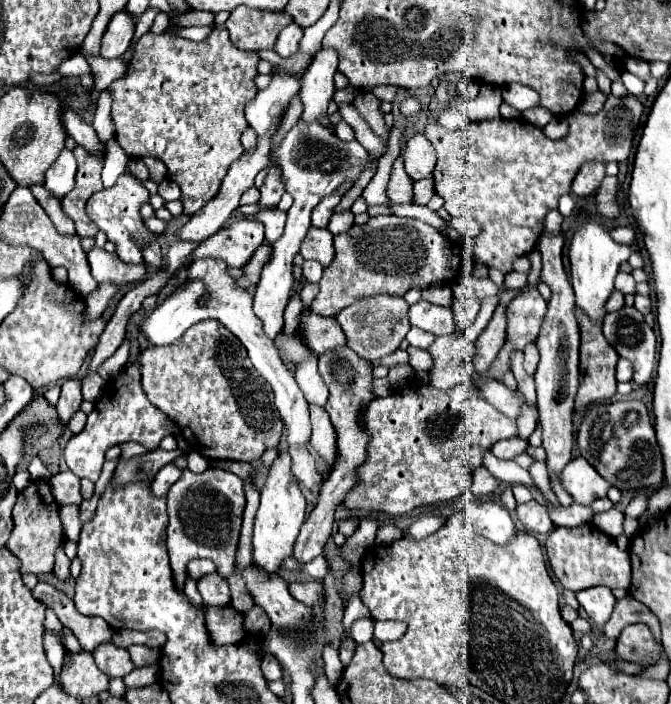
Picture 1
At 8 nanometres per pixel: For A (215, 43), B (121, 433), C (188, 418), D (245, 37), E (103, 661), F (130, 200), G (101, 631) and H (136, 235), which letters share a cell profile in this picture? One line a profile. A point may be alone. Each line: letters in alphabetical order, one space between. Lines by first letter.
A
B
C
D
E
F H
G

